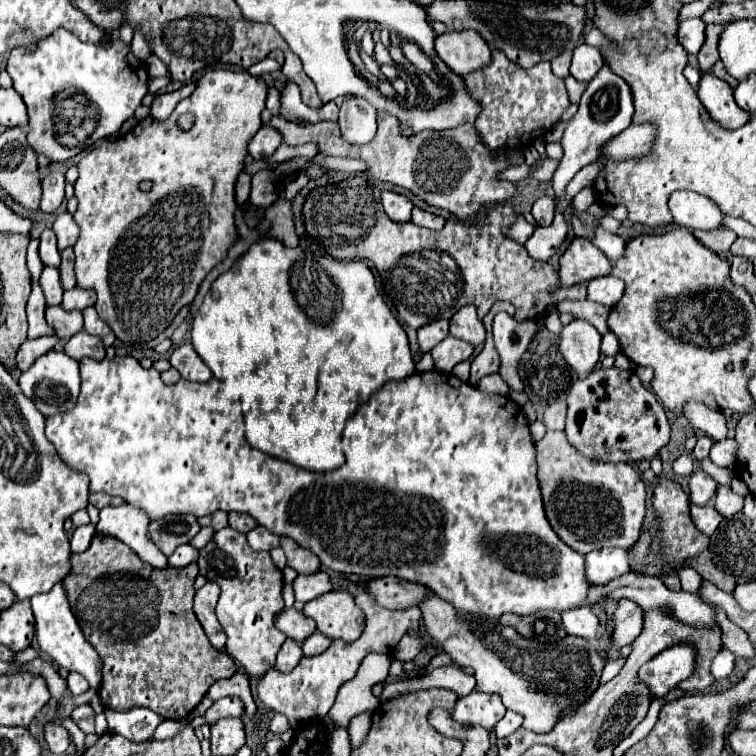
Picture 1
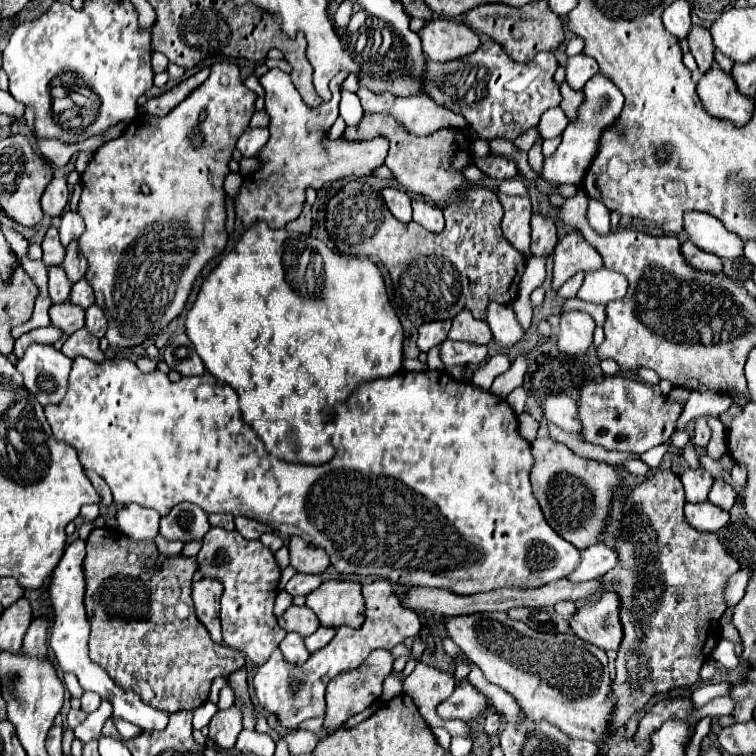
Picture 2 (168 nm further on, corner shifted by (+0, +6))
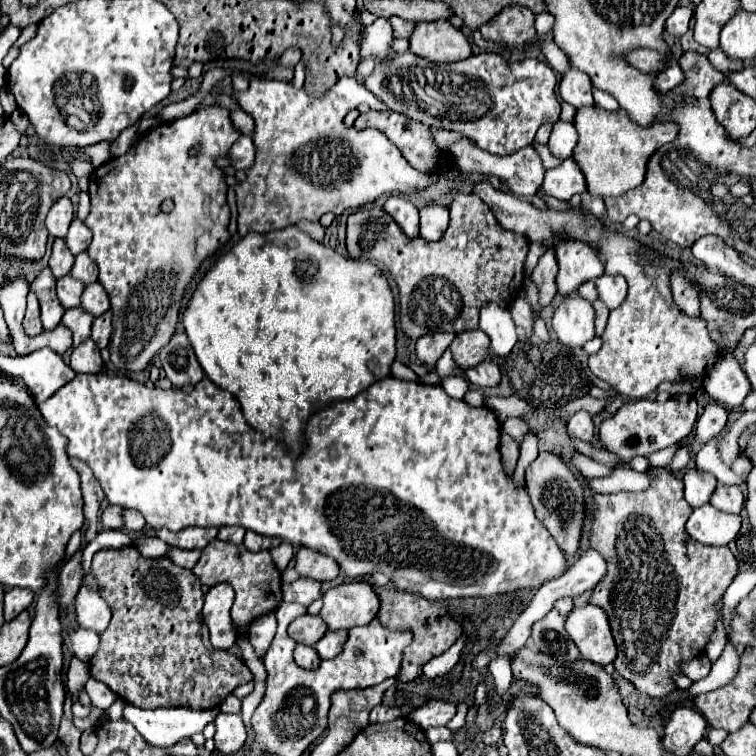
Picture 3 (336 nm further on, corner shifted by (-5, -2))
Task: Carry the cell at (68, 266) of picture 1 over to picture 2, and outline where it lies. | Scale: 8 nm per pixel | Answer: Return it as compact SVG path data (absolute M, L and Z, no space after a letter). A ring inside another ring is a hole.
M70 242L70 244L66 246L66 258L64 258L62 266L64 266L66 276L68 276L70 282L78 282L78 280L84 278L84 272L86 272L86 260L84 260L84 256L80 254L76 242Z

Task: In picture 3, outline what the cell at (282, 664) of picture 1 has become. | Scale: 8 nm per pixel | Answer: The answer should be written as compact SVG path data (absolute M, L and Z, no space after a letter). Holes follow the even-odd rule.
M297 644L295 648L295 662L301 666L301 668L307 668L307 670L313 670L319 666L321 658L317 656L315 648L313 646L305 646L305 644Z

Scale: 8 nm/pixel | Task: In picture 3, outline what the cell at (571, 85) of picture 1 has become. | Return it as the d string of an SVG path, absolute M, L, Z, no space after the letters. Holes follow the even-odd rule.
M597 106L579 108L573 124L579 134L573 158L585 174L587 190L593 196L621 196L637 188L645 180L649 156L653 156L653 152L657 152L663 144L673 142L679 132L677 124L669 120L655 120L651 126L641 128L627 116L625 110L607 112Z

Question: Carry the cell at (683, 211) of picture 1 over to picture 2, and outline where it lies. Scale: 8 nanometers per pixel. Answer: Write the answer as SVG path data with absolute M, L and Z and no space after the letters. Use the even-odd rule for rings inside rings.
M684 212L684 230L688 232L690 240L724 260L734 260L742 256L742 240L734 232L728 232L720 220L708 216L708 212Z

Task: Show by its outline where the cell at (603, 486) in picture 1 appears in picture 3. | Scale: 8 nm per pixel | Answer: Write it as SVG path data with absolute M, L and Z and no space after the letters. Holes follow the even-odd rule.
M539 452L539 456L529 464L525 472L525 486L531 498L531 504L535 508L535 516L551 532L551 536L555 538L563 554L569 560L573 560L579 550L581 526L585 516L585 502L583 502L585 484L575 478L573 470L567 466L567 462L561 456L555 456L551 452Z

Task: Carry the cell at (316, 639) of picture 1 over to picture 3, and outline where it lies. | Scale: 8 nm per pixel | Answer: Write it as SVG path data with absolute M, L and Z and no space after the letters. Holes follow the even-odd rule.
M335 630L335 632L327 632L317 644L315 644L315 650L319 652L319 656L325 660L325 658L335 658L337 654L343 652L345 648L345 642L347 642L347 630Z

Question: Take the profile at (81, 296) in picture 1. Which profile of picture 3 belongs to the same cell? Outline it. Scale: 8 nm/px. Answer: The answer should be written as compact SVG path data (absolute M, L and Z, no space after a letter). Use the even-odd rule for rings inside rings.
M93 282L85 286L83 296L81 296L81 308L93 316L101 316L103 312L109 310L109 298L105 288L99 282Z

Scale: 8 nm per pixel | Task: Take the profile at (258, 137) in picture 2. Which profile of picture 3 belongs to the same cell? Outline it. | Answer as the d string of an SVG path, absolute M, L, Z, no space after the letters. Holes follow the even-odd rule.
M241 136L229 150L229 158L235 170L247 170L255 160L255 148L251 142L251 136Z

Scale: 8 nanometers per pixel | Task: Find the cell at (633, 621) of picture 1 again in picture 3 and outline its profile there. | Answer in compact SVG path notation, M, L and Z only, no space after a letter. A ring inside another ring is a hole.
M587 604L573 608L565 620L565 630L581 652L583 660L605 666L615 660L617 648L611 636L609 620L599 606Z

